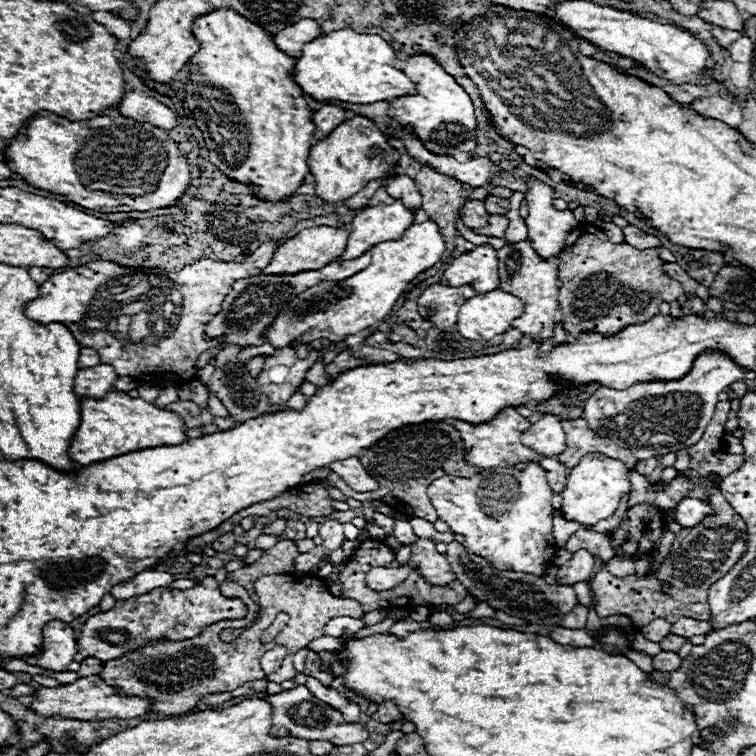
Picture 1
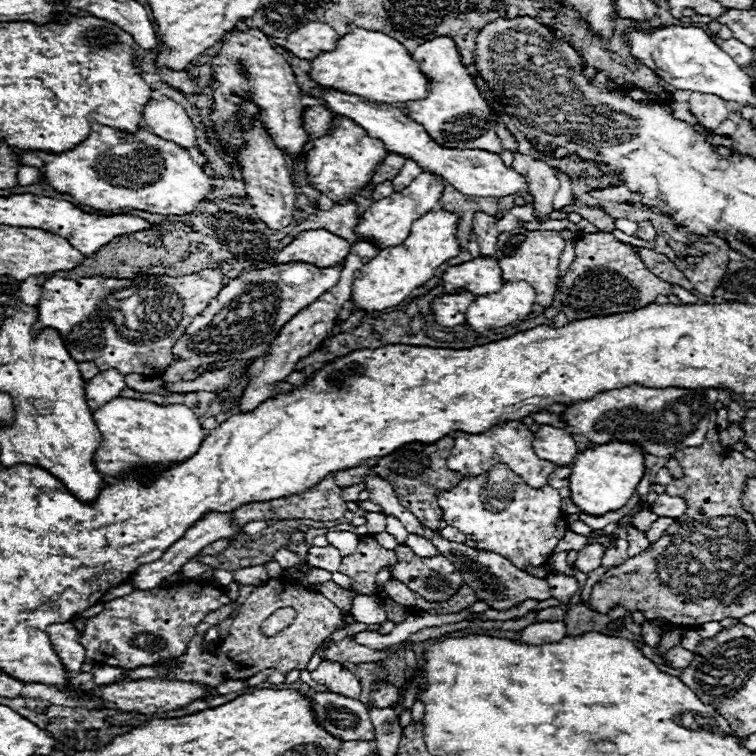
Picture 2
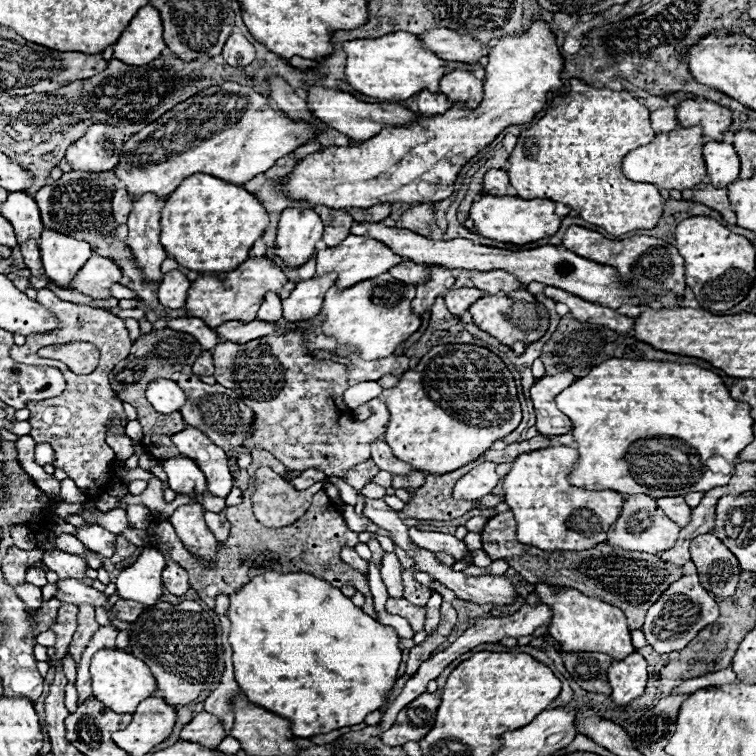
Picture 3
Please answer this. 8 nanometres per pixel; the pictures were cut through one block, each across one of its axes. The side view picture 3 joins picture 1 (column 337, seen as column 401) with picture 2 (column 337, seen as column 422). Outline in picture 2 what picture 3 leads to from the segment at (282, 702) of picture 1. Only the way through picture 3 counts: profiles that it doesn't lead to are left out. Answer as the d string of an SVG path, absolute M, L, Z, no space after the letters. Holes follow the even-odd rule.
M316 692L312 696L318 722L322 722L322 726L326 726L326 730L330 730L336 738L366 742L376 738L368 710L360 700L334 692Z

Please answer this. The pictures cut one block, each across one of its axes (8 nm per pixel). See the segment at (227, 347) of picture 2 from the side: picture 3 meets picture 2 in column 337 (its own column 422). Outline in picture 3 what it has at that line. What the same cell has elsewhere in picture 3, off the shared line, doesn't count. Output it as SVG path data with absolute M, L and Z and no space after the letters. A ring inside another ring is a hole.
M410 260L400 262L398 266L394 266L394 270L390 270L390 274L394 274L394 278L398 278L398 280L402 280L402 282L406 282L406 284L412 284L412 286L424 284L424 282L428 282L428 278L430 278L428 266L414 264L414 262L410 262Z

